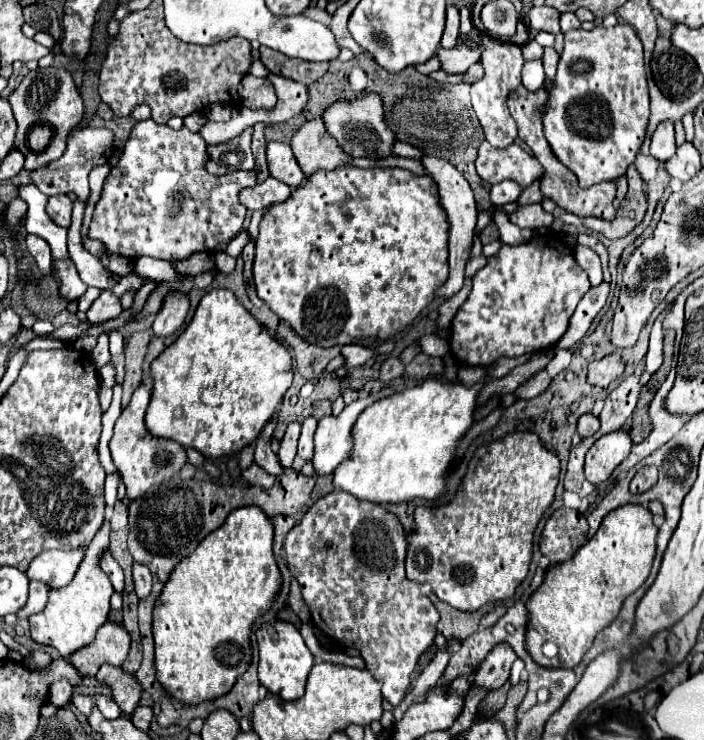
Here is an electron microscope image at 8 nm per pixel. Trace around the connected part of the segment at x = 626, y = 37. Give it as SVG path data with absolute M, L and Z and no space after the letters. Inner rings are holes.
M617 24L613 28L595 26L589 32L583 28L569 30L565 34L565 48L557 64L555 80L547 92L547 106L541 110L547 142L557 160L577 176L581 188L621 178L635 162L649 124L649 90L643 66L643 46L635 30L629 24Z

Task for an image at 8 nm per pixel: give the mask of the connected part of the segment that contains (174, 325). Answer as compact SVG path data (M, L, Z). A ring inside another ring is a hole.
M171 290L165 296L163 306L157 312L157 316L155 316L153 332L157 336L169 336L169 334L173 334L185 322L187 312L189 312L189 296L183 294L183 292L179 292L179 290Z

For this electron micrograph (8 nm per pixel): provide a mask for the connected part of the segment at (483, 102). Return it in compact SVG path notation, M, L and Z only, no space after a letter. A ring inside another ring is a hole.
M487 40L483 56L481 56L481 64L485 68L485 74L481 80L471 84L473 110L481 122L485 140L495 148L507 148L517 138L517 124L515 124L513 116L509 114L507 100L509 100L509 94L521 86L521 68L523 68L521 48L511 42Z

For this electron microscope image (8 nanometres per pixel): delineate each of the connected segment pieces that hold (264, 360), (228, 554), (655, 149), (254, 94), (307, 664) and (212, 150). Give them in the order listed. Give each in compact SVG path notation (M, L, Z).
M231 290L207 292L185 332L151 362L153 392L147 430L197 448L207 458L241 452L253 444L291 386L287 348L259 324Z
M255 506L237 508L227 516L221 528L211 532L211 536L205 536L199 548L171 572L171 580L167 580L159 594L159 604L155 604L155 670L159 684L167 694L183 704L199 704L227 694L251 662L251 626L261 612L269 610L279 588L281 572L273 558L271 520Z
M665 120L657 126L653 138L651 138L651 156L657 158L661 164L675 156L675 132L673 132L673 122Z
M251 74L239 82L239 98L251 110L271 110L277 104L273 84L267 78L255 78Z
M275 620L271 624L261 624L257 630L259 644L259 680L271 692L283 700L297 700L305 692L307 674L313 668L313 654L303 642L299 630L291 622Z
M253 128L243 130L239 136L223 142L207 146L209 160L205 164L207 172L221 176L235 170L253 170L253 154L251 154L251 136Z

